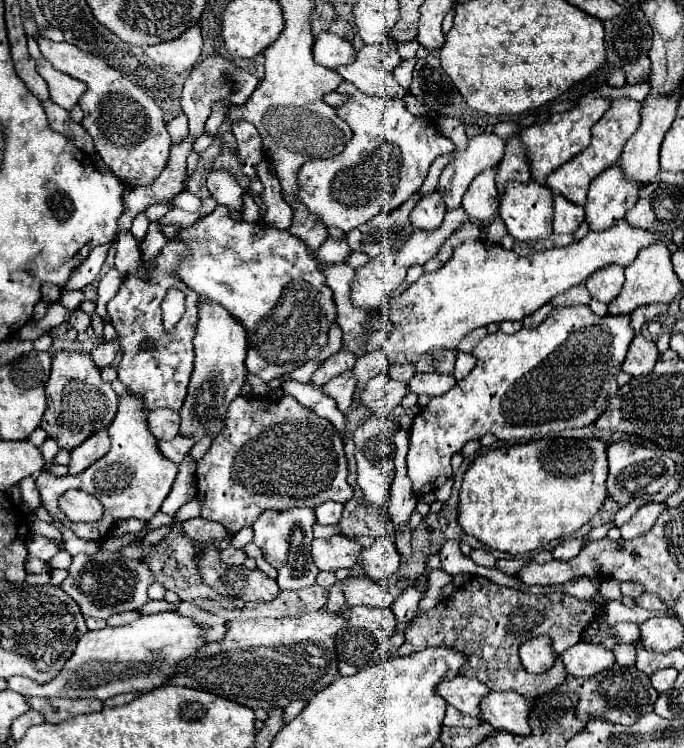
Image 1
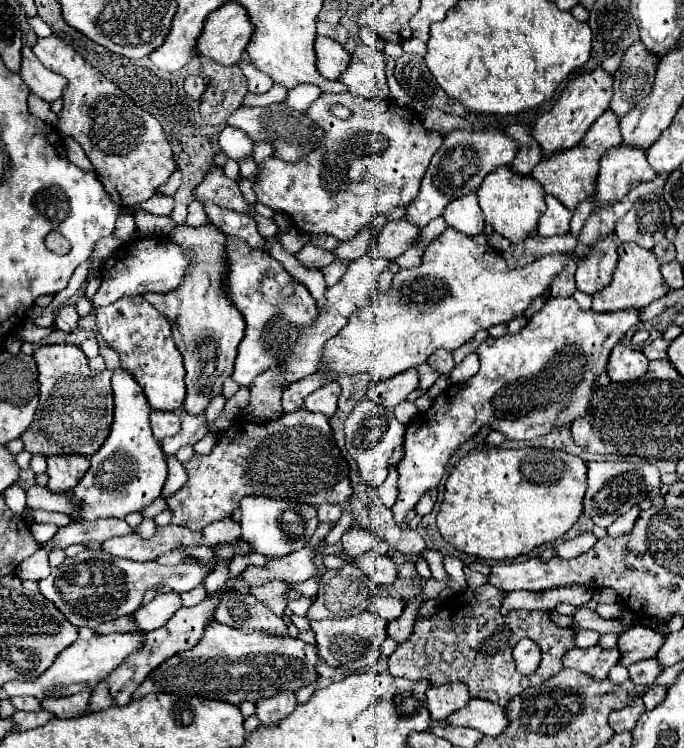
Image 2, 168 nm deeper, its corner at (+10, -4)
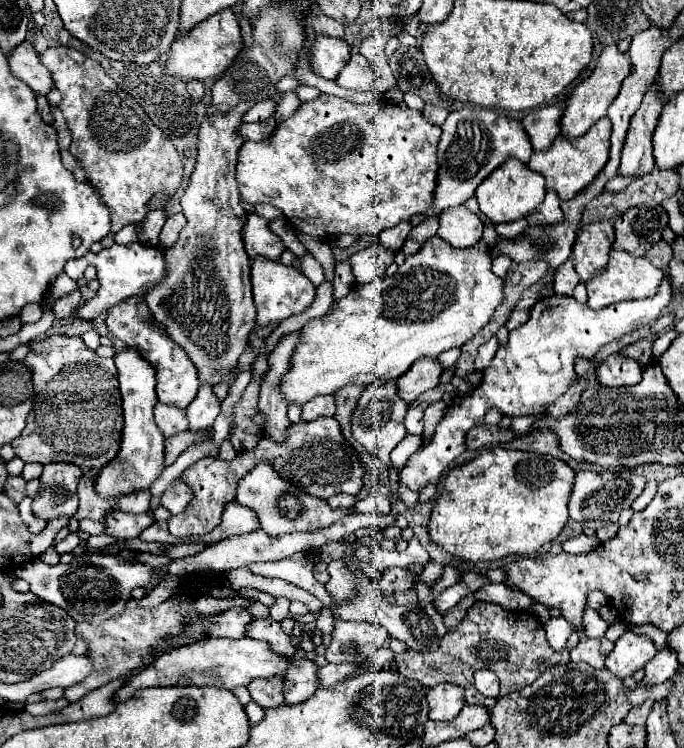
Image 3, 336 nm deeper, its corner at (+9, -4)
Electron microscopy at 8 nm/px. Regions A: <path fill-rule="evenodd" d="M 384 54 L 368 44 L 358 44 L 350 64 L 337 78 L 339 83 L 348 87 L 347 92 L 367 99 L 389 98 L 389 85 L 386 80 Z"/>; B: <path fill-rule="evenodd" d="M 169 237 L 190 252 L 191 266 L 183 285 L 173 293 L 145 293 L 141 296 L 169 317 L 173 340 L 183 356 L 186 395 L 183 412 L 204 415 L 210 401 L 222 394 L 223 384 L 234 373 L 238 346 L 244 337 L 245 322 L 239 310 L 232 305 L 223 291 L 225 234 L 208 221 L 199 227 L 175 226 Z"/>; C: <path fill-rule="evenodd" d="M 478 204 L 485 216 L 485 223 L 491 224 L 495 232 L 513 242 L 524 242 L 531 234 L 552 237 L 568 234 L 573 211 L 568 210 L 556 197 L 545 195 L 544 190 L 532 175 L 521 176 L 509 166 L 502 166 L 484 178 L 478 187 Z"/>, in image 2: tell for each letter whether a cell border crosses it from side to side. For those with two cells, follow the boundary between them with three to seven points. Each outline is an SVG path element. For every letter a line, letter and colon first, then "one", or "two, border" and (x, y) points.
A: one
B: one
C: two, border (545, 195), (546, 209), (537, 221), (536, 231)

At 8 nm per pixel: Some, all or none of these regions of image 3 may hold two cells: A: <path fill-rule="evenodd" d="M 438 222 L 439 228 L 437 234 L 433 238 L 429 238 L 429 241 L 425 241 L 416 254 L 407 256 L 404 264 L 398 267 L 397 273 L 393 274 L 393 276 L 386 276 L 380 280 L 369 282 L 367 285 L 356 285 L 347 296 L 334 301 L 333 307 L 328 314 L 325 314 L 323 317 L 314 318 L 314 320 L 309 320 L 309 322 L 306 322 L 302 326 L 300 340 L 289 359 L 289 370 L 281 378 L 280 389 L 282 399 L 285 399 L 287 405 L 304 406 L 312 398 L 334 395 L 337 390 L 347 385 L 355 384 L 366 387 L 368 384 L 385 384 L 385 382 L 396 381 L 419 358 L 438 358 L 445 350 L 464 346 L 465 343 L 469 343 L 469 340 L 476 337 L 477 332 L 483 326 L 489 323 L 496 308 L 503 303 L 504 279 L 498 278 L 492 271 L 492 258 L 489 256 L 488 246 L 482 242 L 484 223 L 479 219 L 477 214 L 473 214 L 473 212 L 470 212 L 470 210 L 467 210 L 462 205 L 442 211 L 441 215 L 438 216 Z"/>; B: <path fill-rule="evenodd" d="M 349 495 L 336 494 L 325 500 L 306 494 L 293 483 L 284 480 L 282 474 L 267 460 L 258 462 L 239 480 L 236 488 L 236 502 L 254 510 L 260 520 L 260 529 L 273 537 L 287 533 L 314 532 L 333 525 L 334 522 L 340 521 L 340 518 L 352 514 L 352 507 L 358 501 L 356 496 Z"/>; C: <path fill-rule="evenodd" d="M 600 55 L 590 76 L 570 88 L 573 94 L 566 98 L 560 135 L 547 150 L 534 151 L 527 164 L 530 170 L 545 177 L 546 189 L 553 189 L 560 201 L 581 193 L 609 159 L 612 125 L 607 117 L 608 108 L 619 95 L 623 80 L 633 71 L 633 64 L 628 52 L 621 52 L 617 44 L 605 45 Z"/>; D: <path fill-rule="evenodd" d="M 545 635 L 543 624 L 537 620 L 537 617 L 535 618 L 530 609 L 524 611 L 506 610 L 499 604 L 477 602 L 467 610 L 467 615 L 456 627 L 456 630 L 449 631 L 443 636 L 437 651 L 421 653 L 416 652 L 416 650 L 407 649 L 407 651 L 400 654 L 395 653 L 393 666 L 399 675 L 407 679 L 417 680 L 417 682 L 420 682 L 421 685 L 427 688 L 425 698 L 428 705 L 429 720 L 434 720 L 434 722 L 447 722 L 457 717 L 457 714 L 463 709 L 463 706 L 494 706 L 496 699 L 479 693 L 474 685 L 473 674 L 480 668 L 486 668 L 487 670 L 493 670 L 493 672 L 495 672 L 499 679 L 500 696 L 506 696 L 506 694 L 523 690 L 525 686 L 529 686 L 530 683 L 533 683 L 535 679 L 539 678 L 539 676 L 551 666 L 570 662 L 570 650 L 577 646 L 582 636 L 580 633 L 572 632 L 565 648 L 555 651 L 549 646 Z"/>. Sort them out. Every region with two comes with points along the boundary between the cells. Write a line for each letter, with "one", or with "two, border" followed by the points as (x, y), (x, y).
A: two, border (435, 235), (457, 248), (468, 247), (476, 241), (481, 241)
B: two, border (328, 500), (334, 508), (351, 508)
C: two, border (606, 116), (601, 117), (581, 135), (576, 137), (560, 135)
D: two, border (427, 688), (441, 682), (458, 685), (463, 693), (466, 704)

